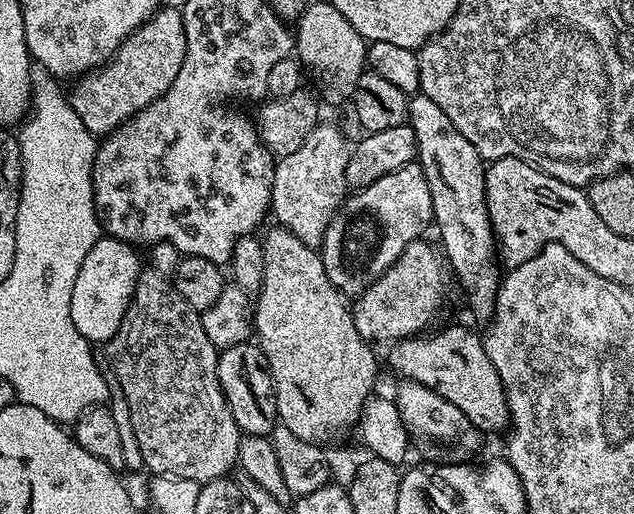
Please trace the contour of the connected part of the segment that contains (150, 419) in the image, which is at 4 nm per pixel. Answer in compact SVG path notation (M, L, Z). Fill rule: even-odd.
M150 267L142 270L136 281L131 302L128 303L128 309L125 311L124 321L118 327L117 333L113 335L111 341L106 343L105 350L107 350L108 359L111 360L112 374L110 373L110 376L115 383L120 385L125 400L129 403L129 413L132 416L137 444L141 449L141 459L148 470L152 469L152 474L206 483L219 478L226 478L231 473L230 469L234 470L236 468L239 459L239 438L241 434L233 415L229 411L225 395L221 391L221 383L219 382L220 350L216 349L213 343L209 343L209 335L205 335L202 316L193 307L189 307L189 303L185 303L185 299L181 299L181 295L177 295L171 277L163 277L156 269Z

